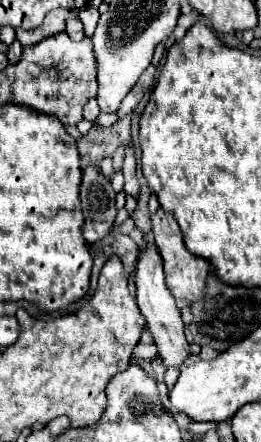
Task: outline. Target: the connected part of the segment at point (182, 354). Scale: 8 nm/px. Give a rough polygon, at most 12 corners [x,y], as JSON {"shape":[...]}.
{"shape":[[140,252],[138,308],[166,368],[192,354],[160,254]]}

